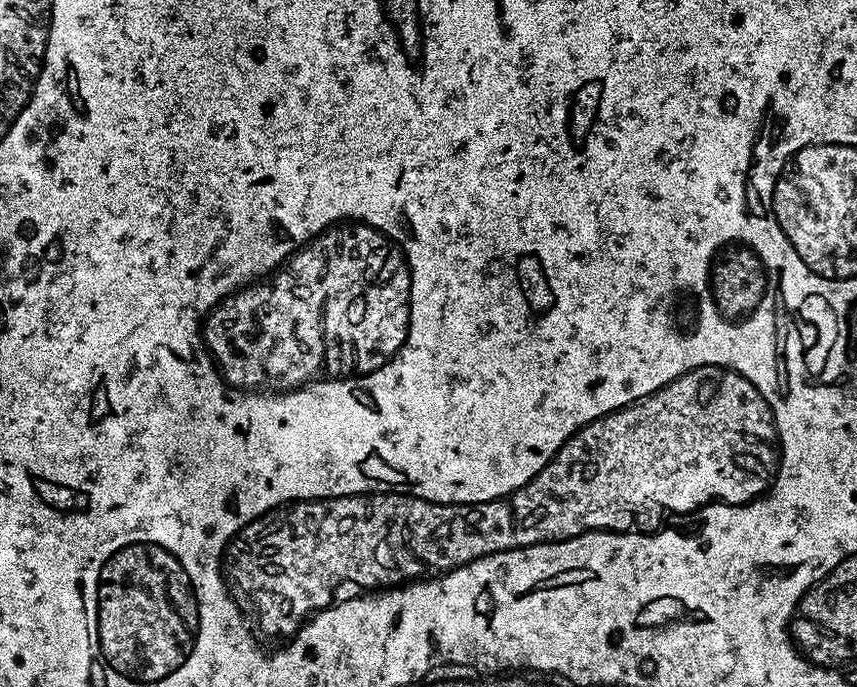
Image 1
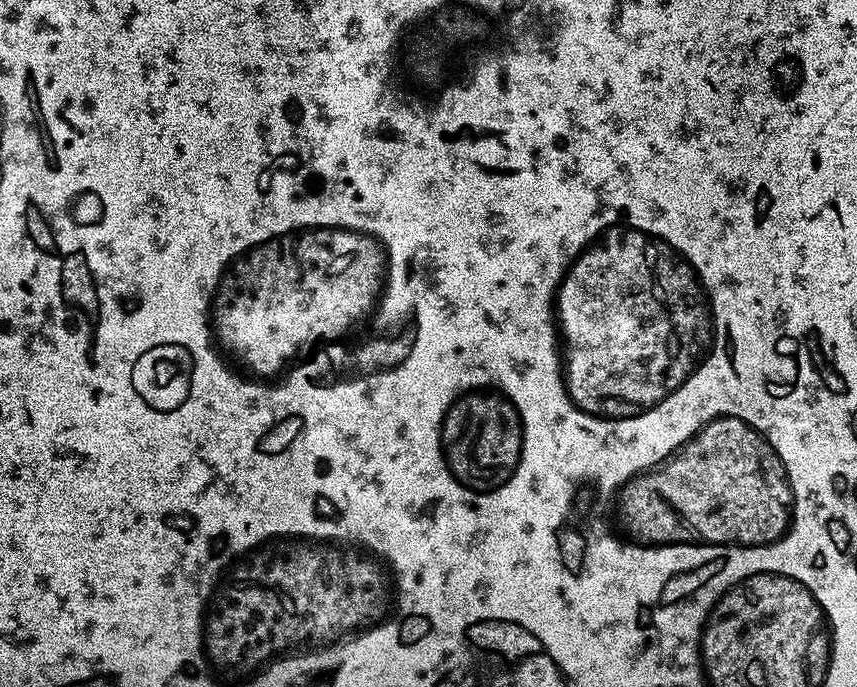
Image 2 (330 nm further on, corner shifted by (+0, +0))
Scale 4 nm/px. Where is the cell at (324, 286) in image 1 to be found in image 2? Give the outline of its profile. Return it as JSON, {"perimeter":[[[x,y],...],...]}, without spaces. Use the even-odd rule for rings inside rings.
{"perimeter":[[[296,224],[296,228],[284,228],[284,232],[272,232],[272,236],[264,236],[264,240],[256,240],[256,244],[247,244],[244,255],[237,256],[228,265],[212,298],[210,327],[214,333],[215,343],[233,361],[236,359],[237,365],[245,364],[252,371],[249,373],[256,378],[279,377],[291,360],[297,360],[300,363],[298,375],[306,381],[308,388],[328,388],[337,384],[342,378],[347,378],[350,383],[356,384],[356,376],[366,378],[380,368],[386,369],[387,372],[398,371],[408,360],[409,354],[414,351],[420,323],[418,318],[414,318],[414,314],[404,316],[401,312],[394,314],[383,312],[378,306],[384,287],[388,285],[388,256],[391,252],[392,248],[388,248],[388,240],[384,240],[384,236],[371,232],[368,228],[352,228],[352,224]]]}

